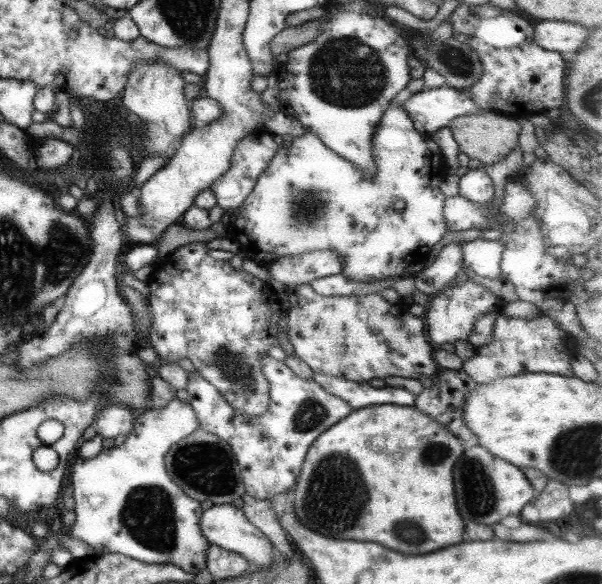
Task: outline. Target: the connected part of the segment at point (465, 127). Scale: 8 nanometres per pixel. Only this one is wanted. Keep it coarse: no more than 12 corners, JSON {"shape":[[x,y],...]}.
{"shape":[[484,111],[447,127],[459,152],[481,165],[518,146],[520,124]]}

